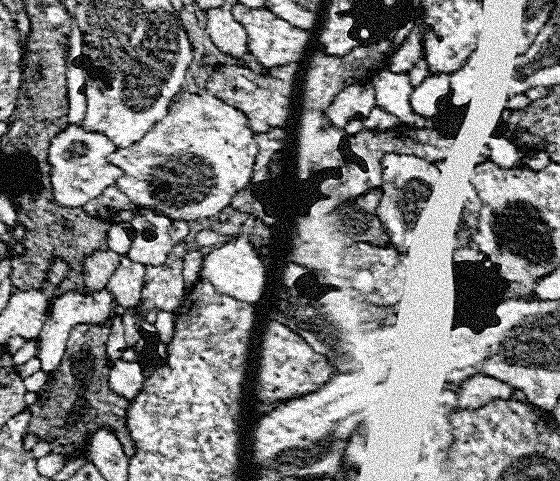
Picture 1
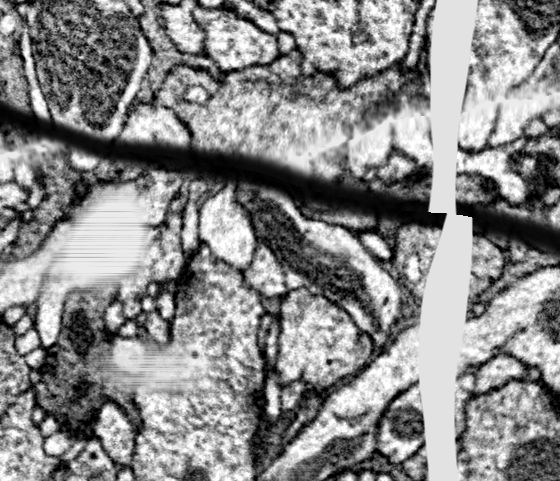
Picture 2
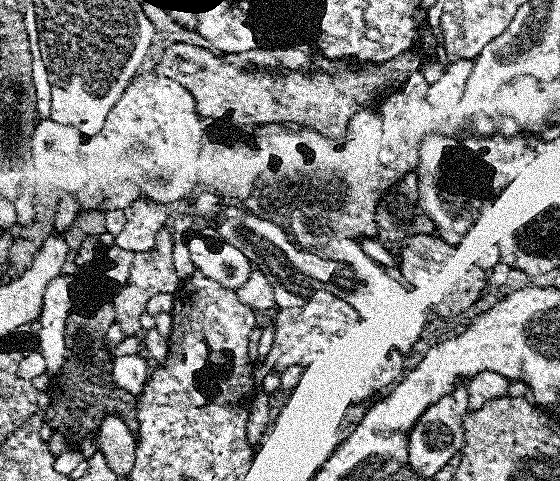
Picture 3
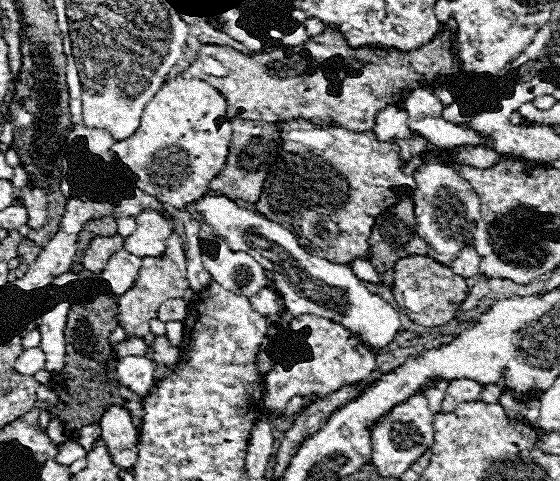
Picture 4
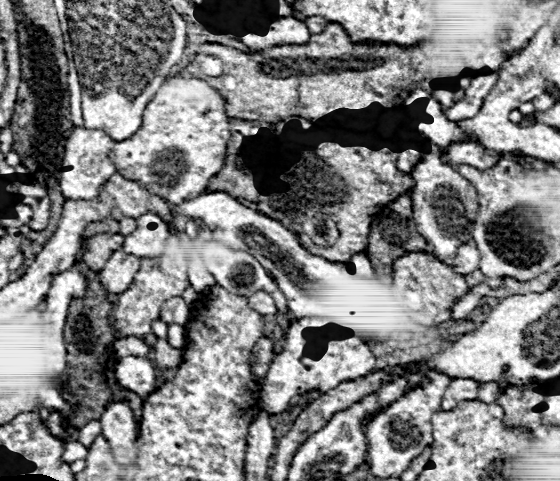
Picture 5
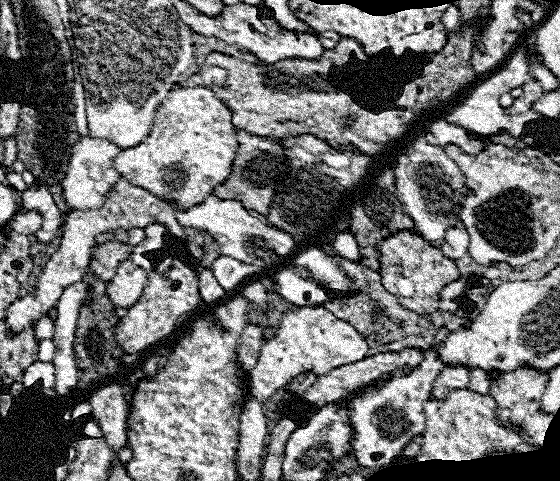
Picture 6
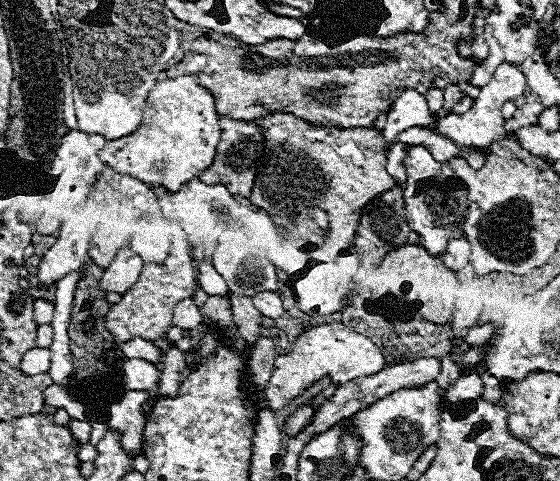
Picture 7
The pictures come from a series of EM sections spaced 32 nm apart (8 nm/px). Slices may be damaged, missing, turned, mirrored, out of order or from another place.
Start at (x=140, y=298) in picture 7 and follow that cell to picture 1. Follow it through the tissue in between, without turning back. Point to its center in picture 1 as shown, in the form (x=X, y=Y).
(x=162, y=290)

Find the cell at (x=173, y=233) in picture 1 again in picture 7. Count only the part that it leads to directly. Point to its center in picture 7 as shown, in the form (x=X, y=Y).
(x=154, y=242)

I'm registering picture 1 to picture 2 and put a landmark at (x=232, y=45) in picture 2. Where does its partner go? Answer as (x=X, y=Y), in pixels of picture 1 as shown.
(x=271, y=44)

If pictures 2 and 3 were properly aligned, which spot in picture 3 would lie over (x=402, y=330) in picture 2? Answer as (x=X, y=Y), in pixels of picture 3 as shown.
(x=429, y=346)

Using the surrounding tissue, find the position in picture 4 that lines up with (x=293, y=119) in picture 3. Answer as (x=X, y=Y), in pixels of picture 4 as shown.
(x=320, y=115)

